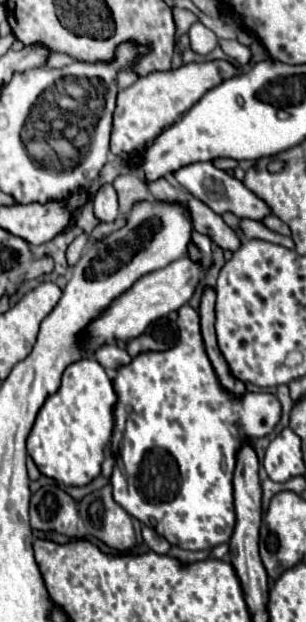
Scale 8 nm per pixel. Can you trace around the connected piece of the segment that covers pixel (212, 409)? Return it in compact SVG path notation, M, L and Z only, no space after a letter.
M183 305L179 309L179 343L163 353L141 353L137 355L129 365L121 367L115 377L115 391L119 395L117 407L115 407L115 431L111 439L111 449L115 455L115 469L111 475L113 485L113 497L115 501L135 519L139 519L145 525L153 525L153 529L165 537L171 545L177 545L181 549L189 551L201 551L201 549L213 549L221 543L227 543L235 529L235 507L233 507L233 471L235 471L235 453L247 439L265 437L273 431L273 427L279 423L281 417L281 405L275 395L271 393L245 393L245 397L237 399L231 393L225 393L221 385L217 385L217 375L213 373L213 367L209 365L203 341L201 341L201 329L199 329L199 315L189 305Z

